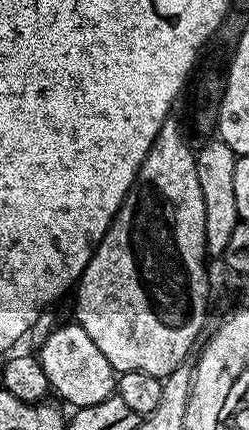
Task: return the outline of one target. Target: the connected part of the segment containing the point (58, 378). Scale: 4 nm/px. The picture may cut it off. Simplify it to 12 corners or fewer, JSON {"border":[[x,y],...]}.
{"border":[[78,323],[52,330],[37,358],[72,408],[116,392],[117,371]]}

